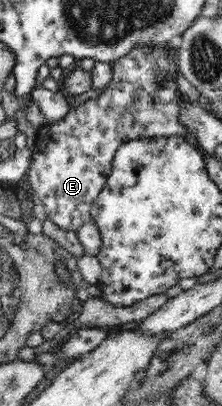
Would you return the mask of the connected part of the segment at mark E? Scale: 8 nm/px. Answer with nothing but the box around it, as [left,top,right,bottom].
[28,43,194,231]

